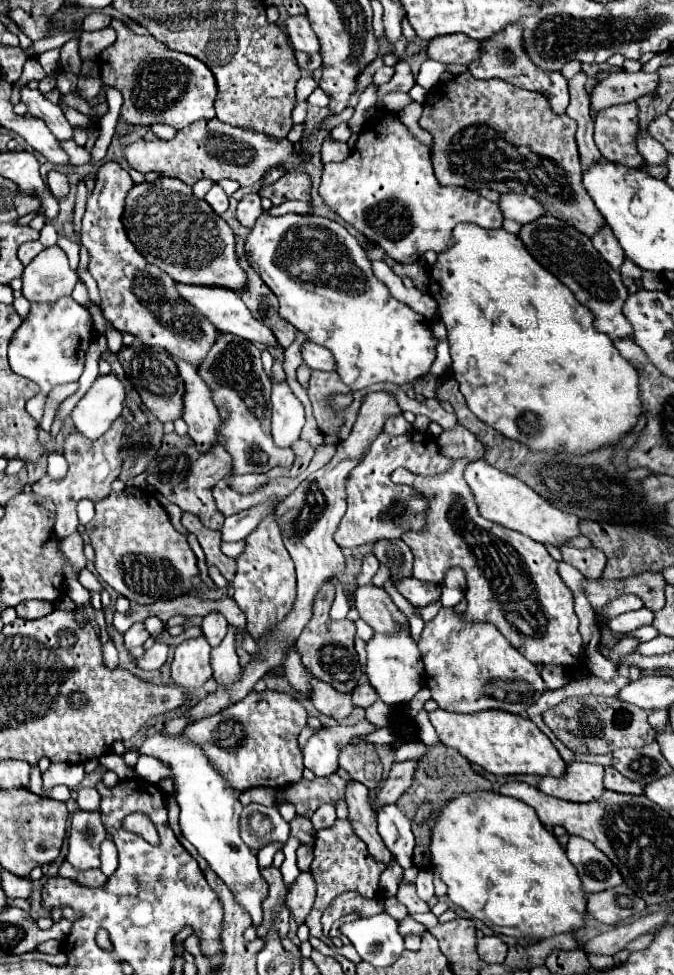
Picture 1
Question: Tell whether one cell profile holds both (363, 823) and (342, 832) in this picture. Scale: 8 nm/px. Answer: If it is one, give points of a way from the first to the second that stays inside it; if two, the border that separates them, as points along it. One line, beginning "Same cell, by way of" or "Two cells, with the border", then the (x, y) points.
Two cells, with the border (347, 818), (350, 820), (356, 835), (368, 846), (368, 851), (372, 854), (372, 857), (387, 866)

